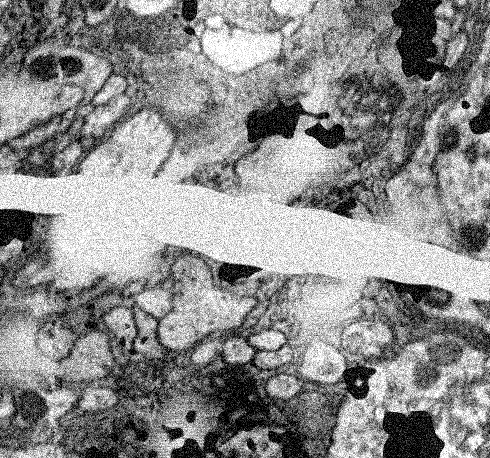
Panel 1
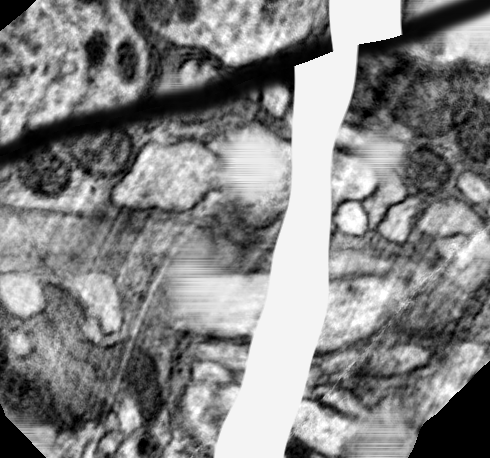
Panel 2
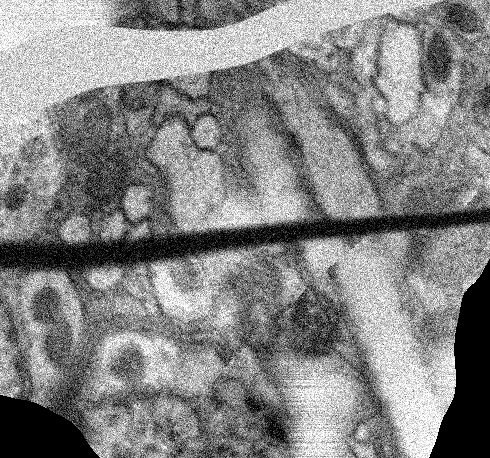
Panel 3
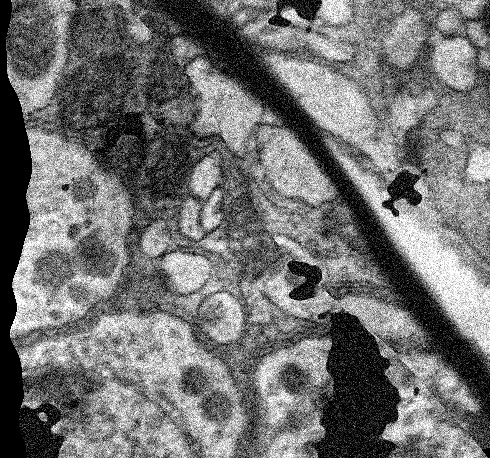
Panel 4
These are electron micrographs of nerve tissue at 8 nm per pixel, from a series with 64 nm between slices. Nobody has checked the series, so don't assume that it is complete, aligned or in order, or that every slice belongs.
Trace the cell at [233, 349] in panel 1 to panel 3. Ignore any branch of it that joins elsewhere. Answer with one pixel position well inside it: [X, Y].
[136, 202]

